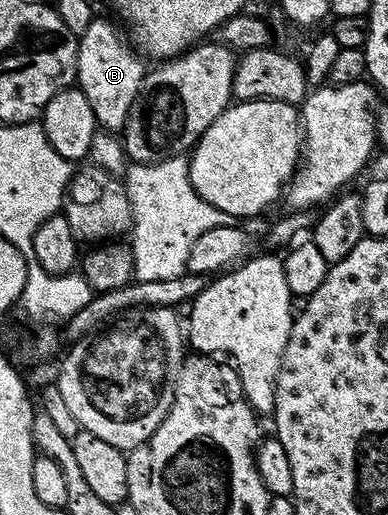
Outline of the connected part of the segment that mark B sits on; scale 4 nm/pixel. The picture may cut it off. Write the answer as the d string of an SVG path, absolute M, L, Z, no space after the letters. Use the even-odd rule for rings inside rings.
M97 16L89 24L85 34L78 37L77 86L89 98L93 106L93 118L104 132L122 133L129 118L129 110L135 105L137 94L143 85L145 75L144 61L134 52L130 43L118 30L103 17Z

